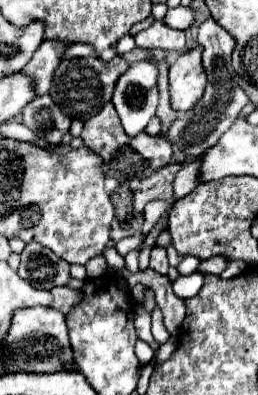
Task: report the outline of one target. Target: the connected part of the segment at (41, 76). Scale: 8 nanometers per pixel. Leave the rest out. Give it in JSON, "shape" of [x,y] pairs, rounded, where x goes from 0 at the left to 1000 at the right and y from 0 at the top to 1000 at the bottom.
{"shape":[[[163,104],[163,114],[147,119],[147,129],[116,149],[116,159],[93,165],[85,185],[124,190],[124,210],[140,210],[140,246],[186,235],[202,190],[209,190],[217,170],[233,165],[233,139],[256,119],[264,114],[225,109],[225,104]]]}

